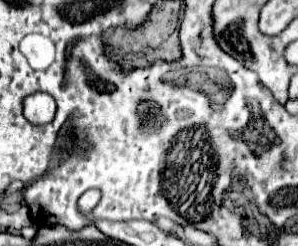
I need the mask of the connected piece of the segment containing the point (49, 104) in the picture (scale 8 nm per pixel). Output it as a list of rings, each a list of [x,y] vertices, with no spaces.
[[[36,92],[24,100],[24,116],[34,124],[48,124],[56,114],[56,102],[46,92]]]

